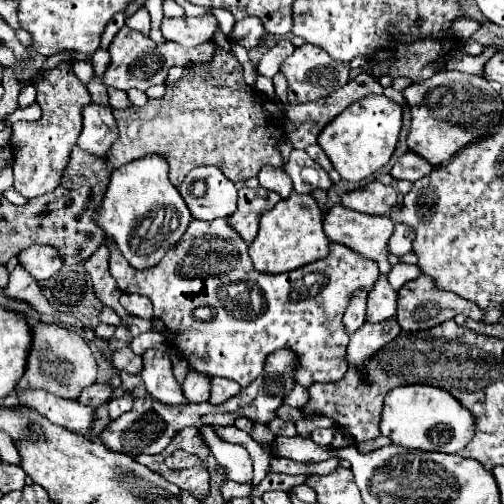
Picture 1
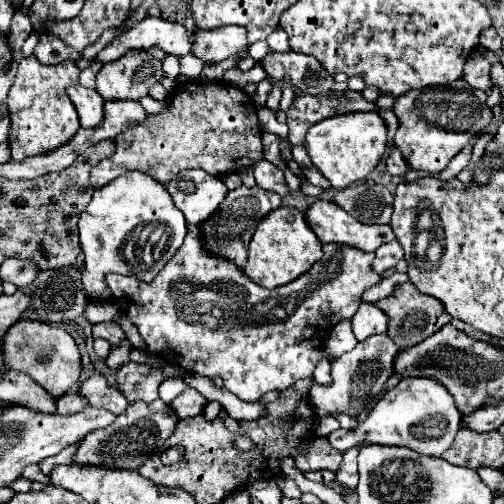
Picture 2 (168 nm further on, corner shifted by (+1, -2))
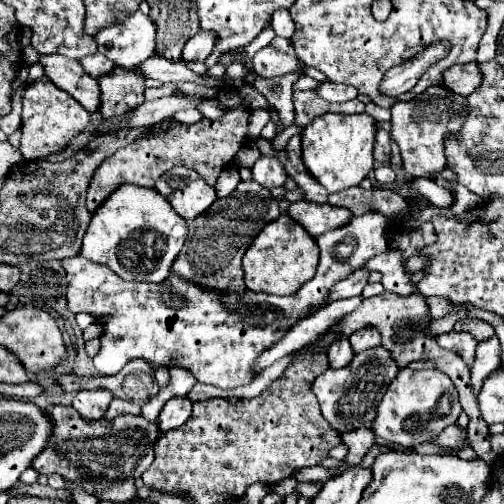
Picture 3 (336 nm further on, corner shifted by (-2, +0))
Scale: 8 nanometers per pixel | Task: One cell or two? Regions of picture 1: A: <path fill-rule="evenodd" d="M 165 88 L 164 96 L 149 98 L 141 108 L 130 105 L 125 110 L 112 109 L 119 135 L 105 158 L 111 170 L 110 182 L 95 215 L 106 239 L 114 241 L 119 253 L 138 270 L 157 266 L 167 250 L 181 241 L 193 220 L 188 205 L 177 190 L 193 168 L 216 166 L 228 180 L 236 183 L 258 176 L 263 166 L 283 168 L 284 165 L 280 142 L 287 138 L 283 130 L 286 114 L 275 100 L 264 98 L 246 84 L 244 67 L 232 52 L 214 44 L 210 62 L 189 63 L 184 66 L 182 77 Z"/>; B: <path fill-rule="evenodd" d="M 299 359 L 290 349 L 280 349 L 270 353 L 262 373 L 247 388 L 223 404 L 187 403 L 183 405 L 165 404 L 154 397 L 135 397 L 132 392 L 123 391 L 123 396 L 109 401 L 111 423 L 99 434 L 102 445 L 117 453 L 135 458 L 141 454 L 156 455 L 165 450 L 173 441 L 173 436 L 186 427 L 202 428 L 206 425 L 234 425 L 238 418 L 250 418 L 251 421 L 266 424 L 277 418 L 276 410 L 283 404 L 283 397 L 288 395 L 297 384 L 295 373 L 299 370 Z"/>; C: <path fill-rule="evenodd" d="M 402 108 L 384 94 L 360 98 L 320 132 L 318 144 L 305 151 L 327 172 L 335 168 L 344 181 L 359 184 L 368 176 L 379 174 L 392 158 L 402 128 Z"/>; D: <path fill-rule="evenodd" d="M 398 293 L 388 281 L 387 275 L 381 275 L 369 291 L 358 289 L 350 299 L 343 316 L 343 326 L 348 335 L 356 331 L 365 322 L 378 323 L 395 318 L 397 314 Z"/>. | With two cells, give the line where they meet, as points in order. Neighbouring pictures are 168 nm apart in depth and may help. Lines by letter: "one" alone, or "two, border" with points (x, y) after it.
A: two, border (111, 171), (148, 153), (157, 153), (165, 159), (168, 166), (168, 179), (176, 187)
B: two, border (135, 397), (128, 411), (111, 420)
C: two, border (318, 143), (326, 155), (333, 167)
D: two, border (367, 291), (366, 306), (365, 321)

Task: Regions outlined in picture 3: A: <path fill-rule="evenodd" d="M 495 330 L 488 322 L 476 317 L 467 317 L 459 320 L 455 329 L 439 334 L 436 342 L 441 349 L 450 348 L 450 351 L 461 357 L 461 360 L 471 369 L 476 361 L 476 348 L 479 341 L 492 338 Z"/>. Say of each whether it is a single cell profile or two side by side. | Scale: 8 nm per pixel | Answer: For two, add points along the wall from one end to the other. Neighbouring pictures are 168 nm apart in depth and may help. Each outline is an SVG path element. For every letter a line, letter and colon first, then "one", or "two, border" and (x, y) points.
A: two, border (454, 330), (467, 331), (478, 341)

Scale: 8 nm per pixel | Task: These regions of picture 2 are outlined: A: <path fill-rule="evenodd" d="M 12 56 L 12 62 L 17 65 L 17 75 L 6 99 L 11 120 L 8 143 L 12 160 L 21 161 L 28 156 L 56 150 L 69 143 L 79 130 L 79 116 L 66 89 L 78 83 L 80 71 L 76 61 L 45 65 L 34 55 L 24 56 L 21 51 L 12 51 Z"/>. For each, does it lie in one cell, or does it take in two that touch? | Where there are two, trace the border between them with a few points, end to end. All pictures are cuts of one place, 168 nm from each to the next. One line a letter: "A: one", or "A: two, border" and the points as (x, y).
A: one

